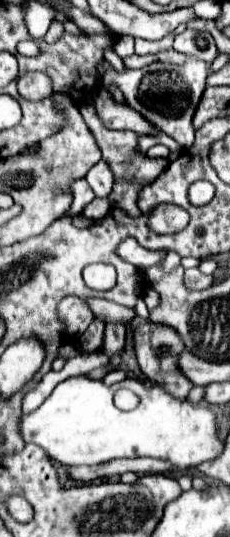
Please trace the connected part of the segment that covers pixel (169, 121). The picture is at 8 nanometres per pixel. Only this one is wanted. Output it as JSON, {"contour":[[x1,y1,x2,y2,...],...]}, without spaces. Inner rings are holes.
{"contour":[[193,56,187,58,185,64,163,64,163,62,153,62,149,66,143,66,139,70,129,70,125,68,123,72,117,72,109,62,101,62,97,66,97,76,103,86,117,86,127,104,143,114,149,122,157,124,163,128,165,134,169,134,173,140,177,140,183,148,191,146,195,140,195,128,191,126,191,118,195,114,195,106,199,104,199,98,205,90,205,78,209,74,209,62,201,62],[149,76,149,90,143,86,143,82]]}

